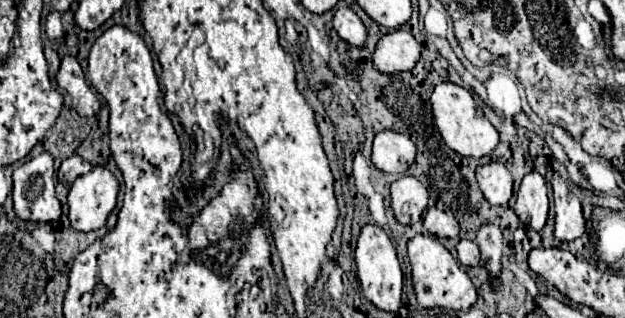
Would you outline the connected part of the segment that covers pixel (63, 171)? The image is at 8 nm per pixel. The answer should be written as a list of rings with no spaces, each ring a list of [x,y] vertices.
[[[78,154],[66,158],[62,164],[60,164],[60,170],[58,170],[58,180],[66,186],[70,186],[78,176],[82,174],[88,174],[92,170],[90,162],[86,162],[84,158],[80,158]]]

